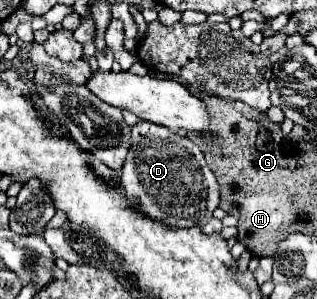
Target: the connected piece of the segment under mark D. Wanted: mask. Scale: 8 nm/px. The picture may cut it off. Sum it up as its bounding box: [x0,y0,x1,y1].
[120,121,220,229]

